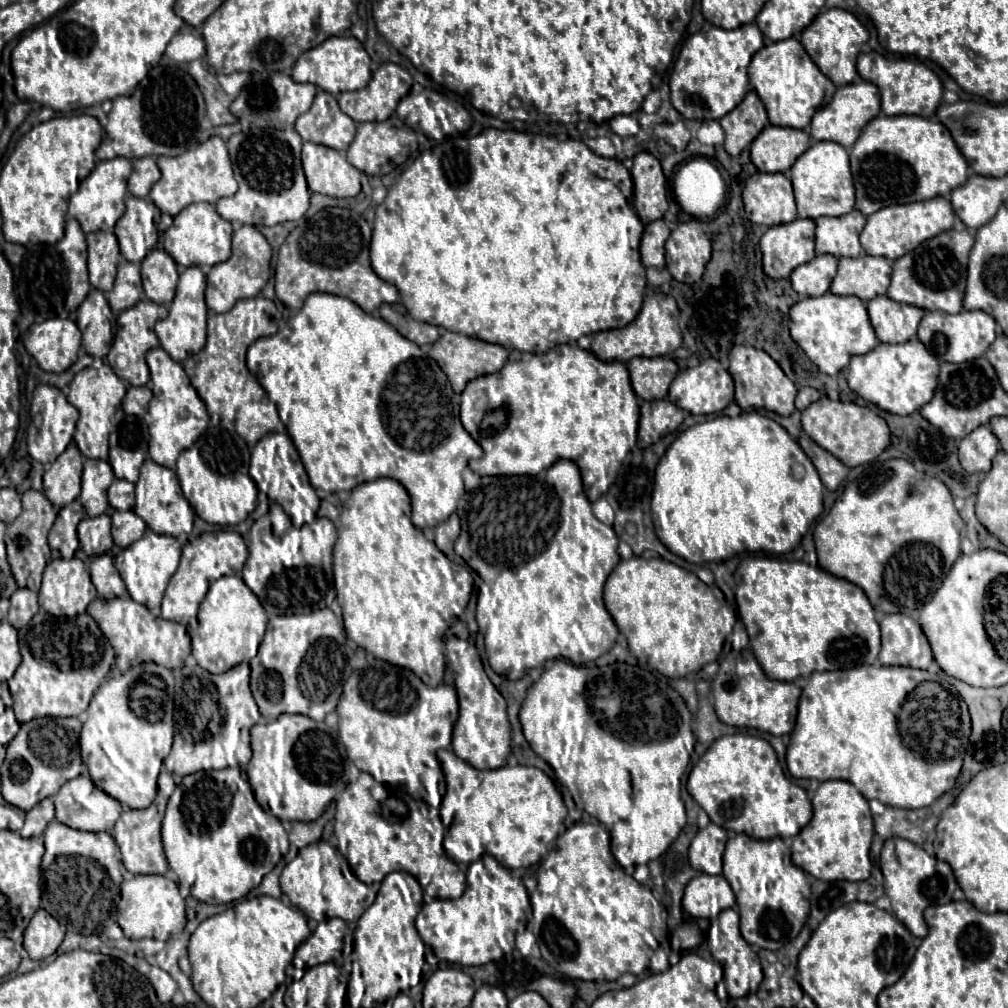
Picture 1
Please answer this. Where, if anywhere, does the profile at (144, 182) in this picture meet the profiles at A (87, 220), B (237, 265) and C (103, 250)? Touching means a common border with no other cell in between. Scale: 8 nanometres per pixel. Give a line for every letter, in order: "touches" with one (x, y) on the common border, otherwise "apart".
A: touches (129, 176)
B: apart
C: apart

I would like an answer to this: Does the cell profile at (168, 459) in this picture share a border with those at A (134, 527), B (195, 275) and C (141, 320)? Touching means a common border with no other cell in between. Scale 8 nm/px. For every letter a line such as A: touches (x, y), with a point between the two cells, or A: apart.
A: apart
B: touches (169, 354)
C: touches (147, 363)

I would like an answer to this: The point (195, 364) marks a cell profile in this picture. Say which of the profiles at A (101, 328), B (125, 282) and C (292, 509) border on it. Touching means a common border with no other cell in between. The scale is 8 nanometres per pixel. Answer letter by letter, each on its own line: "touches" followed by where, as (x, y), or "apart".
A: apart
B: apart
C: touches (268, 434)

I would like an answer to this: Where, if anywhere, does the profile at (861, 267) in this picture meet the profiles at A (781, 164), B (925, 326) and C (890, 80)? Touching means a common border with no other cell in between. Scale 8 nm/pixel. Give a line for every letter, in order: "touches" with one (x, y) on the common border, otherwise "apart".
A: apart
B: apart
C: apart

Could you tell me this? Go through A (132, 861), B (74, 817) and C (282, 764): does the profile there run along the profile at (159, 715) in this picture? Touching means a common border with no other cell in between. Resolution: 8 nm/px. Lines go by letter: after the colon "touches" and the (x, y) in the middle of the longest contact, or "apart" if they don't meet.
A: touches (145, 807)
B: touches (103, 791)
C: apart

